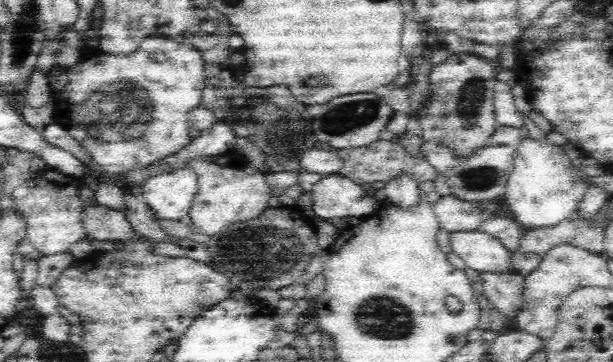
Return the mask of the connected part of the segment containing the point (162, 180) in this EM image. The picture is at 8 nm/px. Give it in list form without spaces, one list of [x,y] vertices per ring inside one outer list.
[[[180,168],[148,179],[141,187],[141,195],[158,220],[171,219],[190,225],[189,209],[196,190],[196,172]]]

